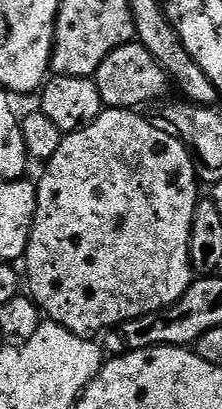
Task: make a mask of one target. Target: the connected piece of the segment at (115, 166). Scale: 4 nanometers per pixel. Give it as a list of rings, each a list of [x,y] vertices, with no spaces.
[[[110,108],[102,111],[101,115],[95,117],[88,126],[80,128],[77,132],[70,132],[62,139],[59,150],[55,150],[55,158],[47,161],[44,165],[45,173],[42,174],[41,180],[36,181],[35,222],[23,257],[27,292],[48,319],[54,320],[56,324],[61,324],[67,330],[80,336],[93,338],[98,335],[96,332],[101,332],[104,328],[116,329],[126,324],[128,320],[134,320],[152,312],[162,312],[164,308],[170,308],[189,289],[195,279],[193,267],[189,264],[189,239],[199,199],[199,193],[197,193],[199,181],[197,172],[193,168],[193,159],[189,157],[189,152],[182,140],[176,140],[171,134],[159,130],[153,125],[152,119],[145,117],[144,120],[141,114],[140,111],[128,108]]]

